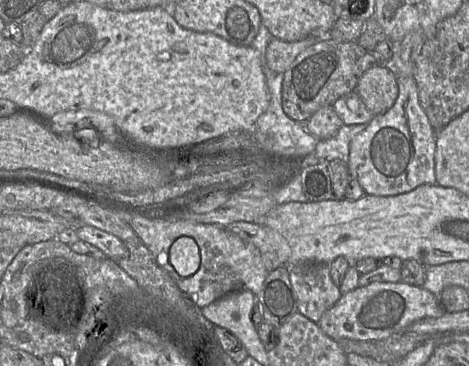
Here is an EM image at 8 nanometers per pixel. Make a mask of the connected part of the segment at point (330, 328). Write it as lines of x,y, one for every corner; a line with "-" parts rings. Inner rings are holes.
372,282
343,294
326,310
318,321
319,328
331,339
341,340
382,340
423,318
438,318
446,311
439,298
422,286
404,282

